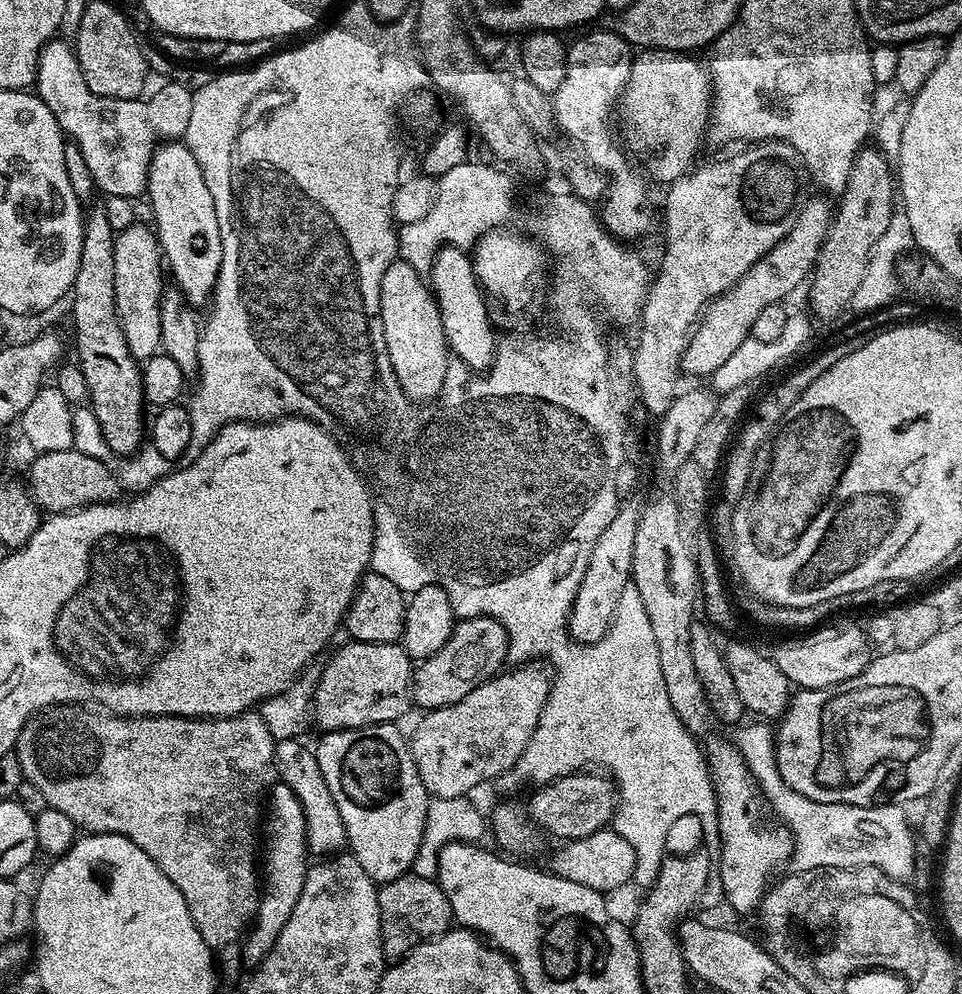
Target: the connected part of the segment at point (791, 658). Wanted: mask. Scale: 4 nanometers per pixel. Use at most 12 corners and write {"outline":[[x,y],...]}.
{"outline":[[856,624],[788,638],[771,653],[797,689],[863,677],[873,649]]}

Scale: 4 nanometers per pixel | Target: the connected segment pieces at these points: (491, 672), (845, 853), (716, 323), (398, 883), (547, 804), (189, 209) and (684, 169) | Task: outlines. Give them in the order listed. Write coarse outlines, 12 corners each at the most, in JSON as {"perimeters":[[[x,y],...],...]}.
{"perimeters":[[[489,616],[457,619],[415,665],[411,703],[462,702],[505,667],[508,635]],[[773,729],[738,747],[792,834],[791,867],[916,871],[913,825],[896,802],[823,804],[778,774]],[[807,197],[790,234],[704,309],[684,351],[711,377],[754,318],[811,277],[834,215]],[[435,879],[378,888],[384,959],[401,960],[453,927]],[[581,770],[537,787],[526,807],[541,833],[581,840],[609,827],[618,793]],[[183,142],[157,147],[146,199],[167,271],[207,305],[222,266],[214,198]],[[649,48],[618,101],[653,181],[688,175],[710,123],[696,58]]]}

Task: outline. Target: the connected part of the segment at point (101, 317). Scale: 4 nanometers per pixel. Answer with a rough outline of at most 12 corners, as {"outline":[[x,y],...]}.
{"outline":[[87,213],[76,356],[112,454],[146,440],[141,365],[116,313],[112,220]]}

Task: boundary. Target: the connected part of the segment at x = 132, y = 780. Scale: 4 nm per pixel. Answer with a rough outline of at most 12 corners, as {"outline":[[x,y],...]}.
{"outline":[[98,712],[47,807],[146,850],[219,950],[258,899],[274,741]]}

